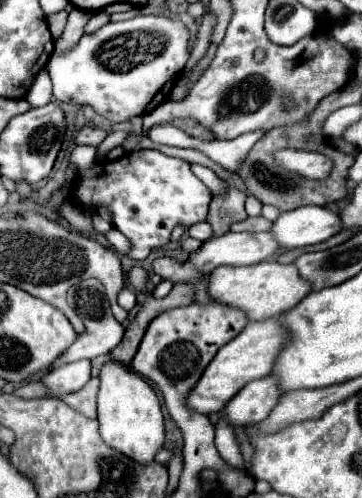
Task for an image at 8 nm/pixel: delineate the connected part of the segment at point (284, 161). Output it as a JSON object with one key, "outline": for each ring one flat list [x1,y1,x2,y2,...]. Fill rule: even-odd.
{"outline":[[281,150,275,154,277,162,283,168,295,170,305,178,327,178,331,170,331,160,319,152,305,152,305,150]]}

